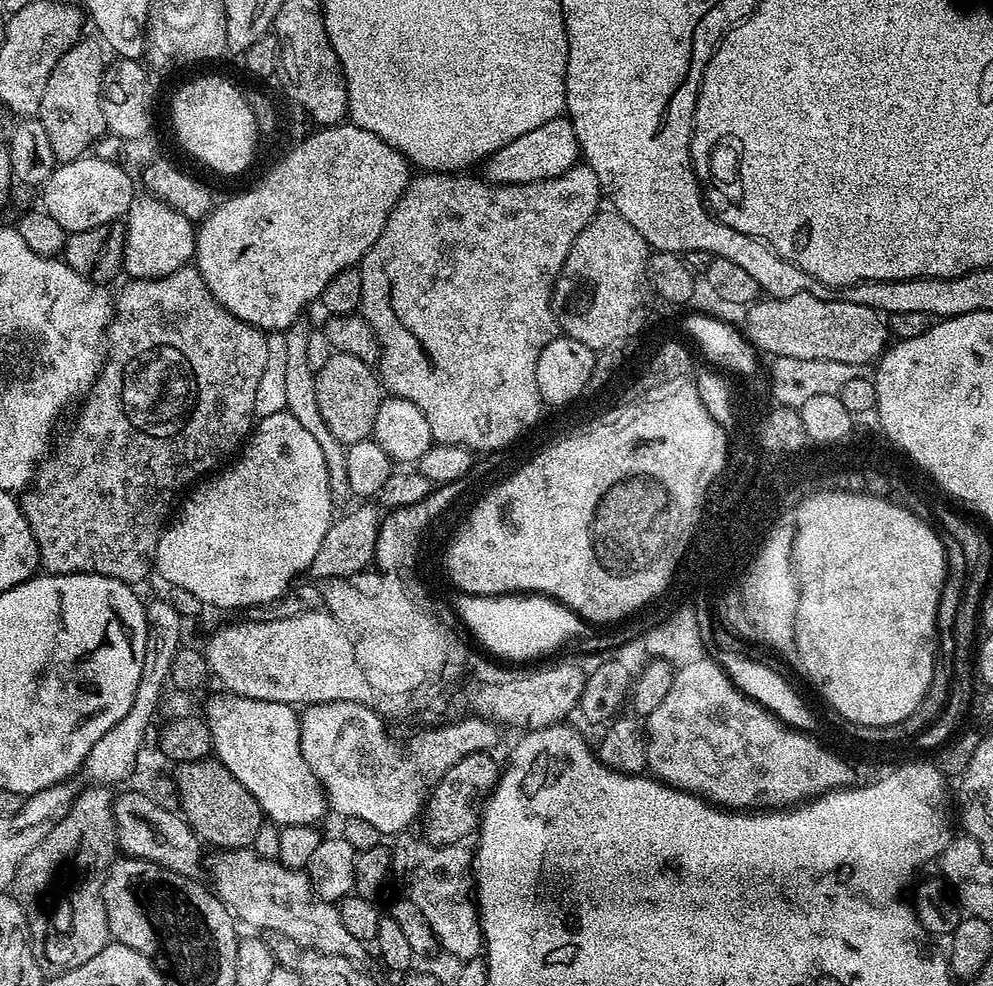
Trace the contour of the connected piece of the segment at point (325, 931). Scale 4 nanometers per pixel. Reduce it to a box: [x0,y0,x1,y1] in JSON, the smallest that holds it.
[206,847,362,961]

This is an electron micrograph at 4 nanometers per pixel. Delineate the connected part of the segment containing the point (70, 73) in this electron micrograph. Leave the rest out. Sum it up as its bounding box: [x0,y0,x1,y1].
[38,38,108,164]

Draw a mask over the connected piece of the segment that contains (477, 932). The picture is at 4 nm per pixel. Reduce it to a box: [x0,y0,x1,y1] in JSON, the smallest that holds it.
[410,843,482,961]

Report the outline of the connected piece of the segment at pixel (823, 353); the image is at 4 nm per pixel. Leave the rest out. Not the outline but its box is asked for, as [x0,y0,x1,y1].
[742,292,890,366]

